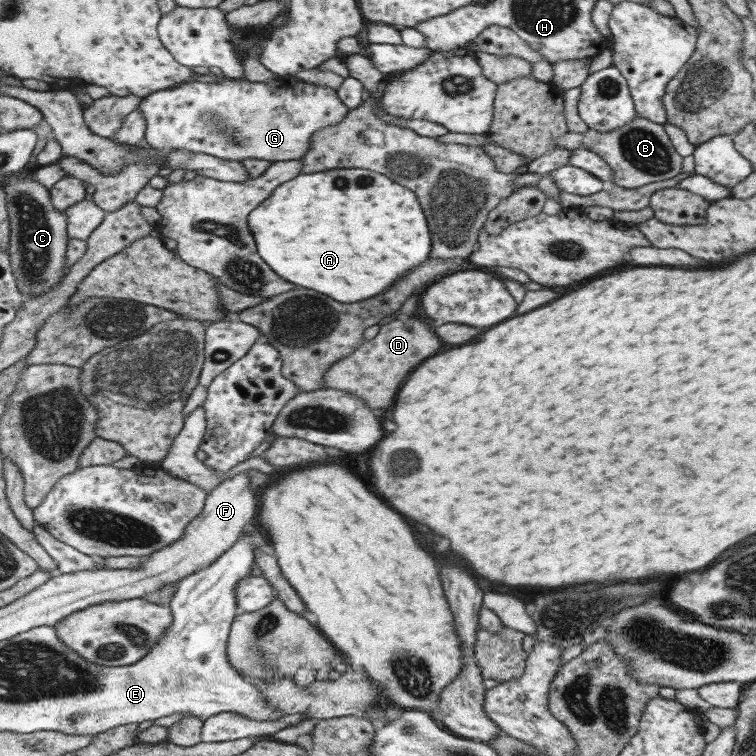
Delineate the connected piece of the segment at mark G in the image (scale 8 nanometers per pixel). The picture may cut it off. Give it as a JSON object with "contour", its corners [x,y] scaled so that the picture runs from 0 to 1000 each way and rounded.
{"contour":[[[386,99],[366,101],[352,108],[295,104],[287,110],[269,110],[250,106],[234,115],[198,123],[185,132],[180,143],[192,159],[189,185],[198,194],[239,197],[306,213],[340,209],[360,216],[396,212],[409,194],[411,177],[446,164],[462,147],[456,138],[451,138],[440,116],[405,111]]]}

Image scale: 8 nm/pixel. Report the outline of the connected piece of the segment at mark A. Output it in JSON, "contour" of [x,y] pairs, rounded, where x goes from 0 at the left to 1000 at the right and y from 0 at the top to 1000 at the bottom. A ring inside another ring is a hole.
{"contour":[[[443,222],[389,233],[329,280],[327,299],[335,310],[340,336],[369,368],[425,386],[454,402],[485,397],[509,386],[520,373],[536,365],[536,360],[557,349],[570,331],[562,286],[546,253],[499,228],[470,222]]]}

